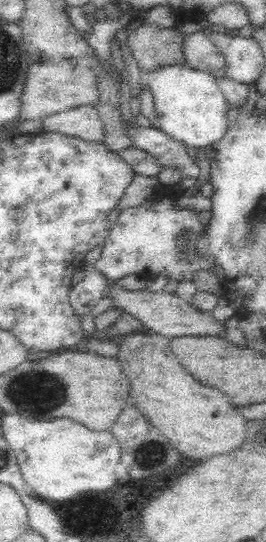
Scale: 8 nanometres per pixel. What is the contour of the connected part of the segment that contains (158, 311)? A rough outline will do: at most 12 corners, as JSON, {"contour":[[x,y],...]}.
{"contour":[[110,284],[114,306],[166,337],[226,338],[228,322],[166,290]]}

